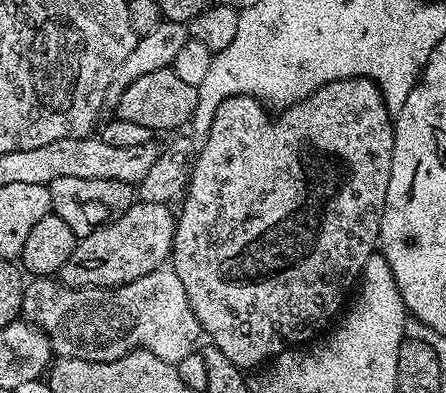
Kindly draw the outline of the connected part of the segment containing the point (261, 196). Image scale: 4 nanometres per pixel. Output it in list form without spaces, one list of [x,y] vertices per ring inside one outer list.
[[[345,77],[343,81],[330,81],[321,85],[312,95],[281,110],[275,121],[266,113],[269,113],[267,106],[254,97],[245,95],[229,97],[224,99],[224,103],[220,103],[212,119],[212,127],[204,134],[203,141],[206,142],[193,158],[188,184],[180,201],[182,214],[177,214],[174,226],[172,268],[180,283],[184,283],[188,303],[202,325],[203,334],[214,340],[211,341],[213,348],[224,351],[224,355],[228,355],[228,359],[232,359],[232,363],[236,363],[236,367],[243,371],[257,370],[285,349],[309,342],[317,329],[325,330],[339,316],[346,292],[355,288],[356,282],[361,278],[364,263],[368,263],[379,244],[382,235],[382,212],[386,206],[388,179],[392,171],[392,114],[386,108],[378,84],[369,77]]]

